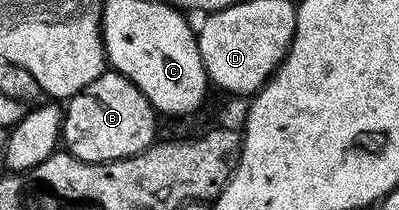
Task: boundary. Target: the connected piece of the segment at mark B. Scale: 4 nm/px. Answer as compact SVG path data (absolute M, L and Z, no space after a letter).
M107 68L101 76L97 76L97 80L93 80L93 84L66 99L61 142L66 153L82 162L132 158L134 154L148 150L156 141L155 118L157 111L149 104L145 92L141 92L141 88L137 88L137 84L124 74Z

